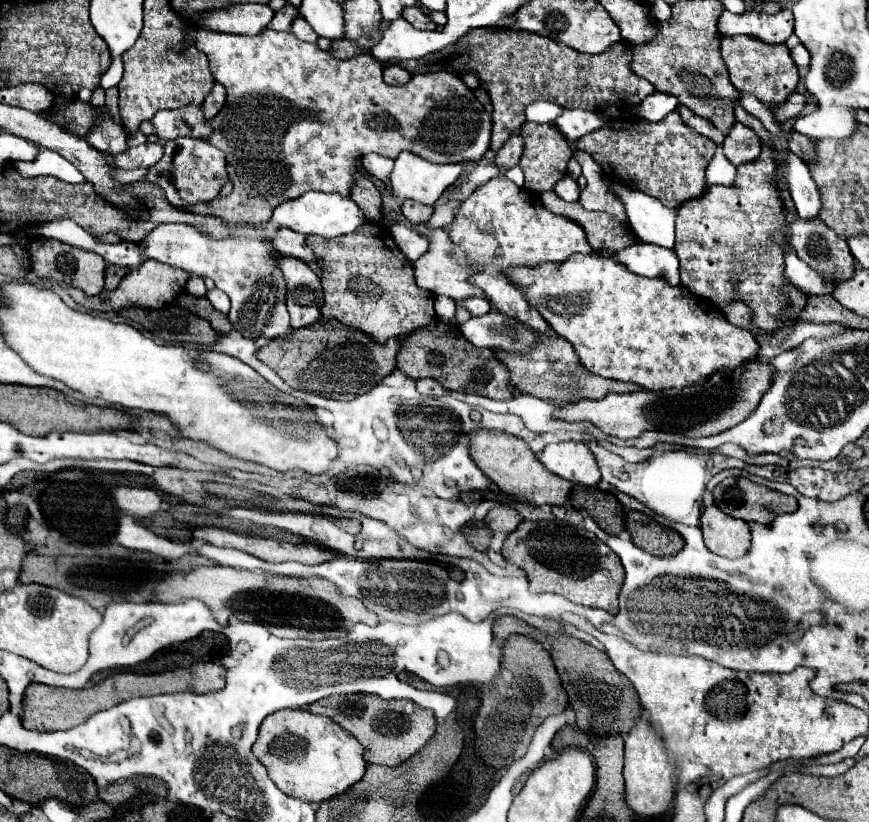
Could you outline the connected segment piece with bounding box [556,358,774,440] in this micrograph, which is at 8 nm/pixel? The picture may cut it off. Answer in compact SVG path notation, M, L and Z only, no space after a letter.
M752 358L734 370L716 372L708 380L696 382L682 390L640 390L632 394L610 394L602 400L580 400L576 404L564 406L558 410L556 418L568 422L592 422L602 432L628 440L640 436L644 430L662 430L662 432L678 432L684 436L712 436L740 424L754 412L758 400L762 400L764 392L770 388L770 376L774 376L774 368L770 364Z

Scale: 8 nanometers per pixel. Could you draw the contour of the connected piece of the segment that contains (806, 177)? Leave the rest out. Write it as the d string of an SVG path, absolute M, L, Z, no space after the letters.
M784 150L784 162L784 178L800 218L816 218L820 210L820 192L808 172L808 166L790 150Z

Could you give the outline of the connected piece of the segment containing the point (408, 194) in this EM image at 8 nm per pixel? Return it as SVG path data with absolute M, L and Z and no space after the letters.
M400 152L400 156L394 160L394 170L390 174L390 190L386 192L384 206L398 208L408 198L432 206L440 198L440 194L458 180L460 174L462 174L462 164L434 164L410 152Z

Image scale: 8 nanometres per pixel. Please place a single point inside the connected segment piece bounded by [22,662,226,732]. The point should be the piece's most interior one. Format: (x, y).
(45, 708)

